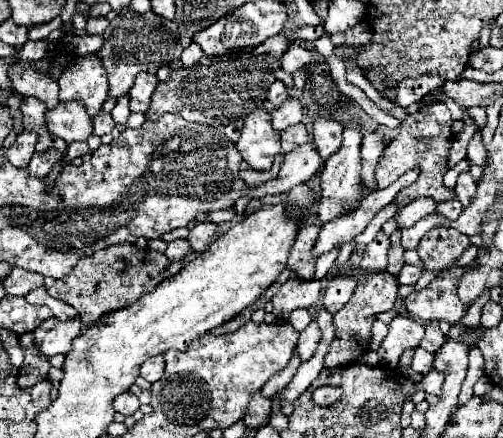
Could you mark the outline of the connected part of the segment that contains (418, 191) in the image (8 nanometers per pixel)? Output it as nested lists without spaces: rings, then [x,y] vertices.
[[[431,103],[431,105],[423,107],[421,111],[409,115],[399,127],[401,133],[383,151],[383,155],[377,163],[377,173],[375,173],[379,189],[397,181],[407,169],[421,167],[419,179],[411,187],[405,187],[405,189],[399,191],[399,195],[395,199],[399,203],[399,207],[405,207],[407,203],[415,201],[417,197],[433,197],[437,203],[439,201],[449,201],[449,199],[455,197],[453,191],[443,187],[443,175],[447,171],[447,153],[449,153],[451,143],[453,143],[451,123],[453,123],[453,119],[451,119],[451,113],[449,113],[447,105],[445,103]]]

